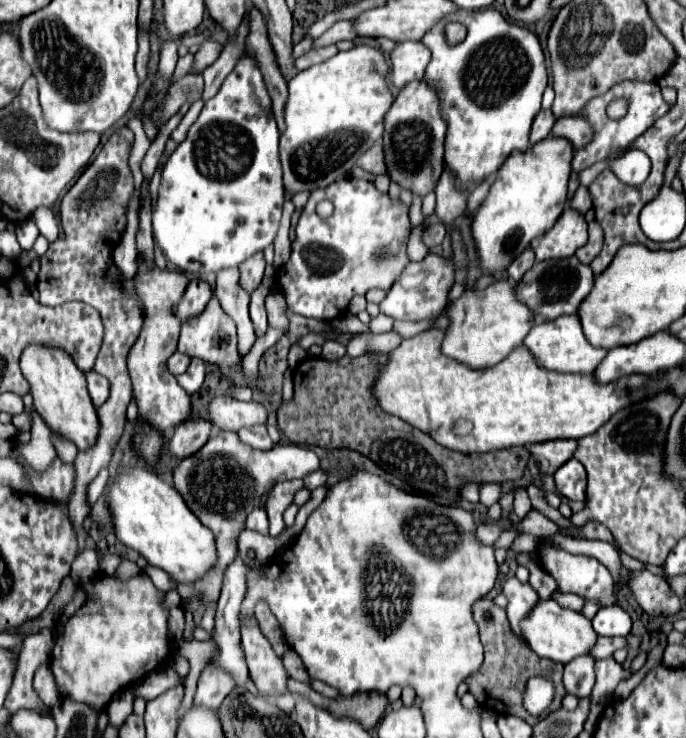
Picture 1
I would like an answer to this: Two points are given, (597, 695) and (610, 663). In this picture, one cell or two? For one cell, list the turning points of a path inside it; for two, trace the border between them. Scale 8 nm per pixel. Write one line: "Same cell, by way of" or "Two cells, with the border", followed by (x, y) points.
Same cell, by way of (610, 678)

